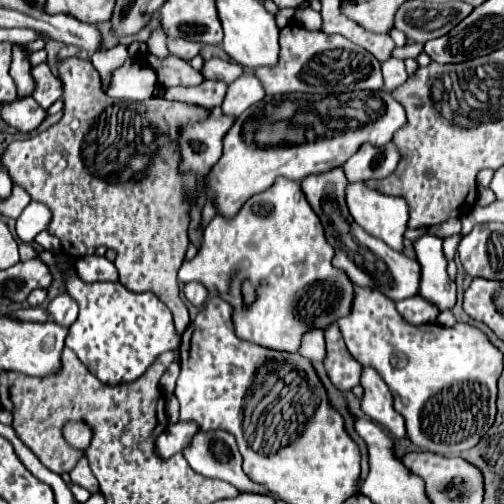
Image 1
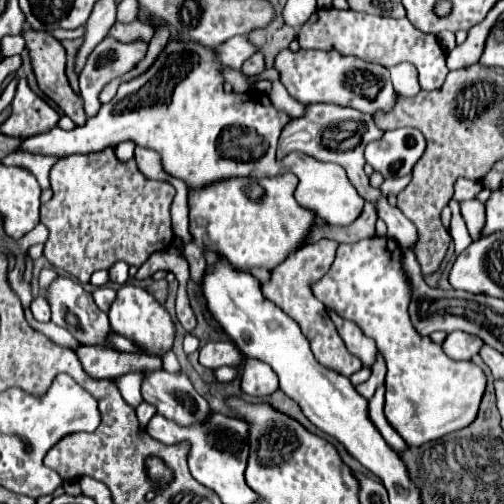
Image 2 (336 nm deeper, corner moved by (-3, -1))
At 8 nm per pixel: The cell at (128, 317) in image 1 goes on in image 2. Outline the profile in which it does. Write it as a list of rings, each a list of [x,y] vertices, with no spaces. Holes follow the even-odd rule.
[[[125,283],[119,291],[117,297],[109,309],[109,323],[111,329],[127,339],[131,339],[145,355],[155,355],[155,357],[163,357],[167,351],[173,349],[173,341],[175,341],[175,323],[171,319],[171,315],[167,313],[167,309],[145,289]]]

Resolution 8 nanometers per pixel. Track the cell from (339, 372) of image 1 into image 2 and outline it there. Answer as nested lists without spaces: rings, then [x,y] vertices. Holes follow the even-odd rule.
[[[319,239],[311,245],[305,245],[301,251],[297,251],[295,255],[291,255],[283,265],[275,267],[271,271],[271,281],[269,283],[261,283],[263,287],[263,293],[267,295],[267,299],[275,301],[277,307],[281,307],[291,319],[295,319],[303,331],[303,335],[313,343],[313,353],[315,353],[315,359],[325,365],[327,369],[335,371],[335,373],[341,373],[345,377],[351,377],[355,371],[359,371],[363,365],[359,365],[359,361],[347,351],[345,343],[341,341],[325,305],[313,295],[311,291],[311,283],[315,283],[317,279],[321,279],[333,259],[335,259],[335,249],[337,249],[337,243],[333,239]]]

